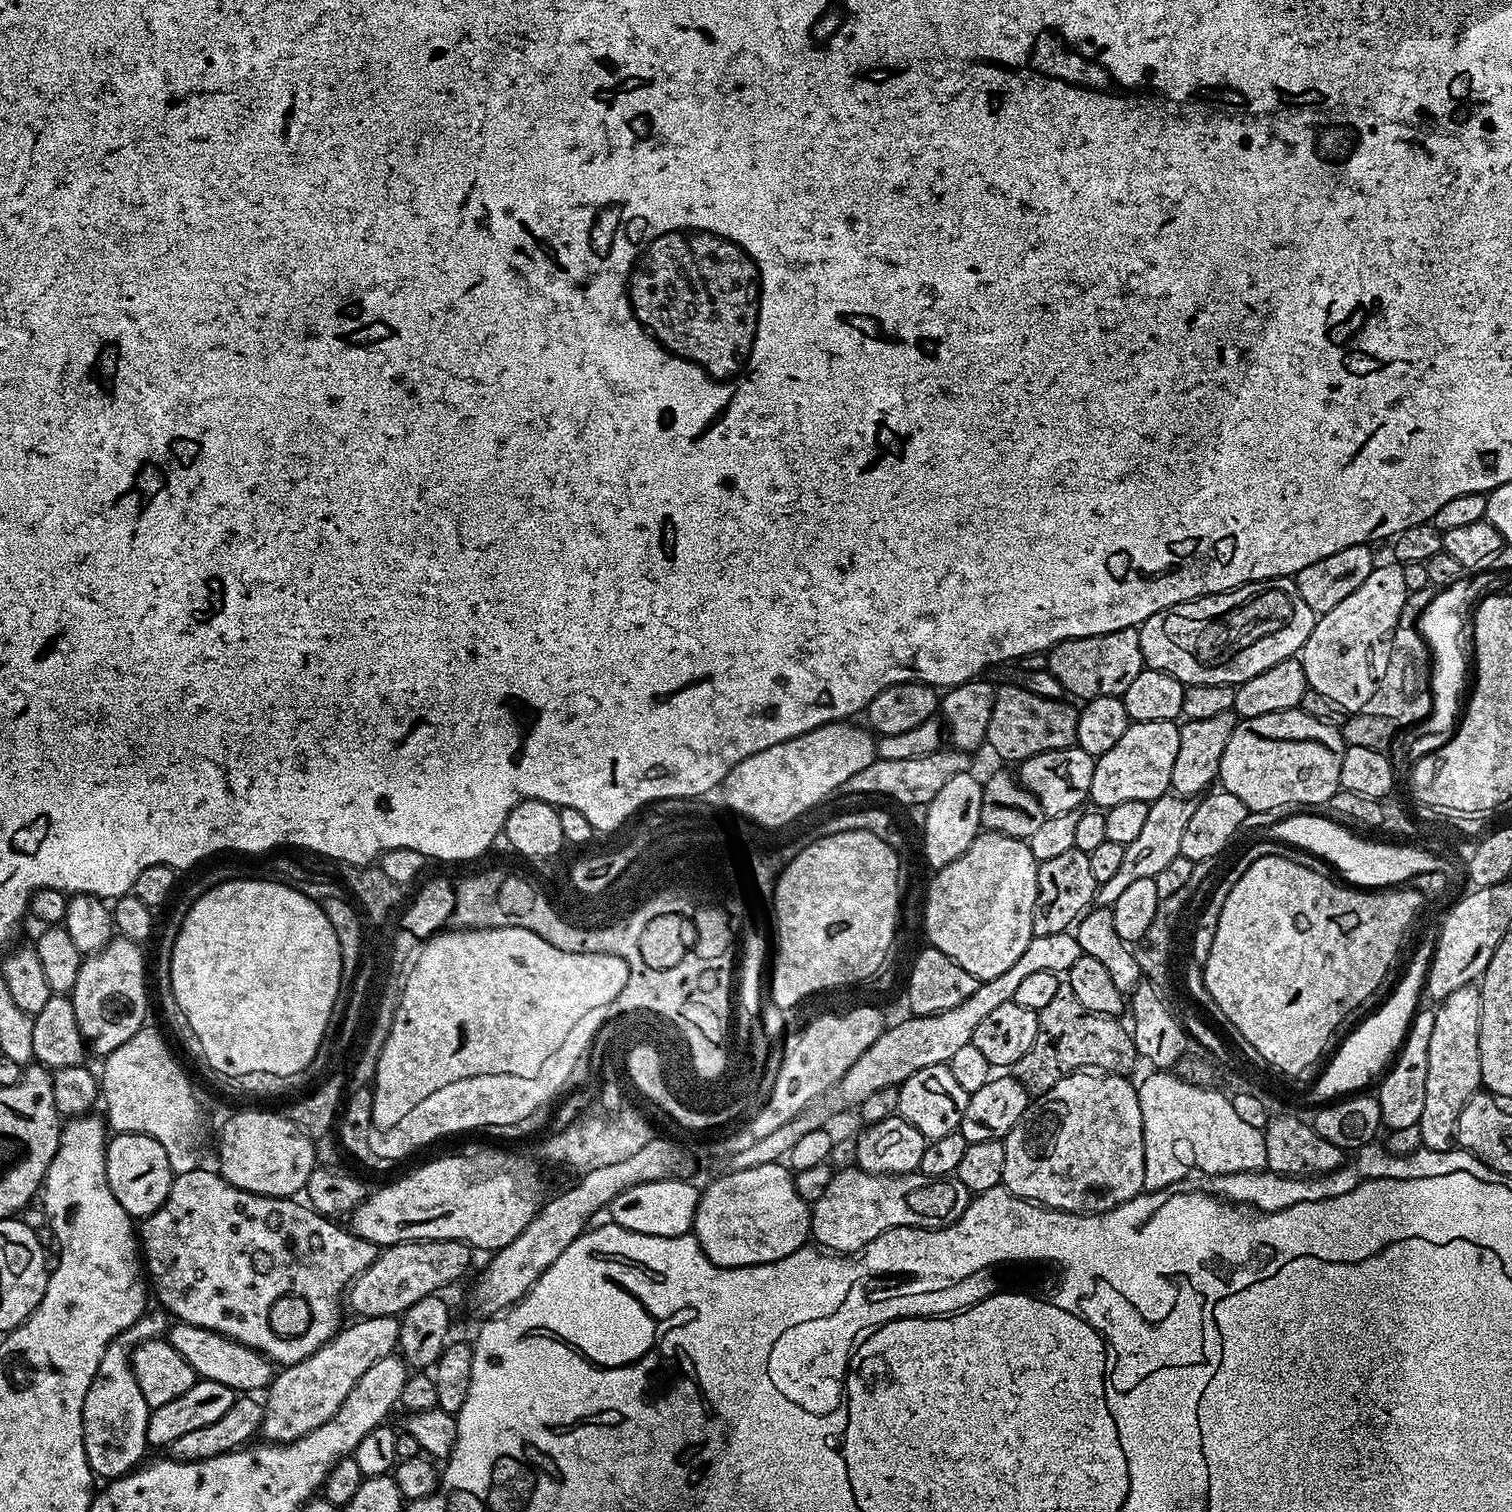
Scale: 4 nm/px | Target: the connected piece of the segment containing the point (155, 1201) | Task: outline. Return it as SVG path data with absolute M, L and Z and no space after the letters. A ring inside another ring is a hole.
M117 1132L107 1141L104 1153L108 1185L110 1190L114 1190L114 1198L118 1198L118 1203L128 1216L146 1218L166 1202L173 1173L166 1149L154 1137L144 1133Z

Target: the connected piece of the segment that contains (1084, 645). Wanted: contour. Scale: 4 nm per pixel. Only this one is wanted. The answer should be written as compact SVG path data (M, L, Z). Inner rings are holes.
M1123 628L1110 634L1063 640L1060 644L1052 645L1046 659L1048 659L1046 661L1048 671L1054 674L1054 678L1058 678L1058 682L1062 682L1065 693L1069 697L1071 695L1077 696L1080 702L1087 702L1099 696L1123 697L1124 692L1130 686L1130 682L1134 682L1134 678L1138 678L1138 674L1143 672L1146 667L1140 634L1136 628Z

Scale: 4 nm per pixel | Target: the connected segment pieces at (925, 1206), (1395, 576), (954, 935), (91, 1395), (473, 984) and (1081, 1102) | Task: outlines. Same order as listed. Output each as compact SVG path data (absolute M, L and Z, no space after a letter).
M858 1167L841 1168L830 1186L811 1205L811 1239L832 1254L855 1254L892 1228L943 1228L960 1220L970 1193L955 1178L924 1176L919 1170L905 1176L879 1176Z
M1396 562L1389 563L1373 568L1370 578L1366 578L1354 594L1342 598L1334 610L1323 613L1298 653L1309 688L1326 694L1326 698L1331 698L1348 714L1359 712L1370 698L1374 698L1389 672L1392 642L1409 593L1403 567Z
M981 831L954 862L935 869L924 900L927 943L949 956L978 982L1010 970L1032 941L1038 861L1027 840Z
M145 1311L134 1326L109 1342L102 1362L98 1362L98 1374L94 1374L90 1390L86 1390L86 1402L82 1402L82 1434L88 1465L97 1477L104 1476L105 1481L128 1475L145 1459L144 1451L150 1448L146 1438L150 1409L132 1373L131 1355L137 1344L163 1337L170 1327L169 1317L163 1311L152 1311Z
M506 926L505 928L461 928L459 930L441 930L434 936L423 941L423 948L419 955L418 964L410 973L406 981L405 990L402 992L399 1011L396 1011L393 1018L393 1026L385 1045L382 1046L381 1056L378 1058L377 1067L379 1073L372 1080L374 1086L374 1097L376 1097L375 1117L381 1125L393 1124L400 1116L408 1112L416 1104L420 1097L427 1096L433 1088L446 1084L449 1080L455 1080L456 1076L472 1076L472 1072L536 1072L540 1068L540 1060L564 1040L564 1032L572 1028L581 1013L588 1012L588 1009L596 1009L597 1005L605 1005L614 1002L614 998L622 992L626 985L629 961L624 960L620 954L612 952L567 952L558 950L558 946L550 946L546 938L538 938L528 928L518 926Z
M1081 1070L1039 1093L1003 1139L1006 1150L1003 1187L1018 1198L1063 1212L1105 1212L1145 1191L1142 1110L1137 1085L1128 1080L1131 1079L1124 1074Z

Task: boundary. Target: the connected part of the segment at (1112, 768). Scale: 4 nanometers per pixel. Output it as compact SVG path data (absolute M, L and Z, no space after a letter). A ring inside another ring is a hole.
M1174 720L1166 722L1132 722L1126 734L1106 750L1106 754L1096 757L1094 782L1090 782L1090 800L1097 809L1107 810L1118 806L1118 802L1154 801L1171 789L1171 775L1179 748L1180 724Z

